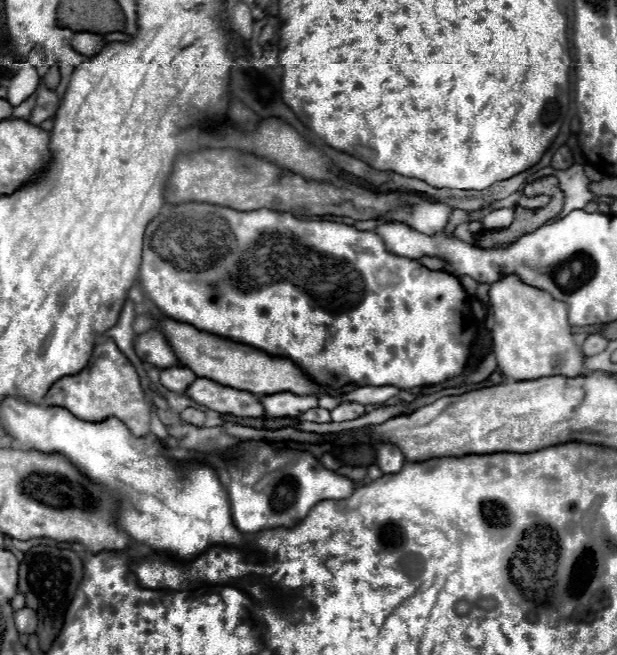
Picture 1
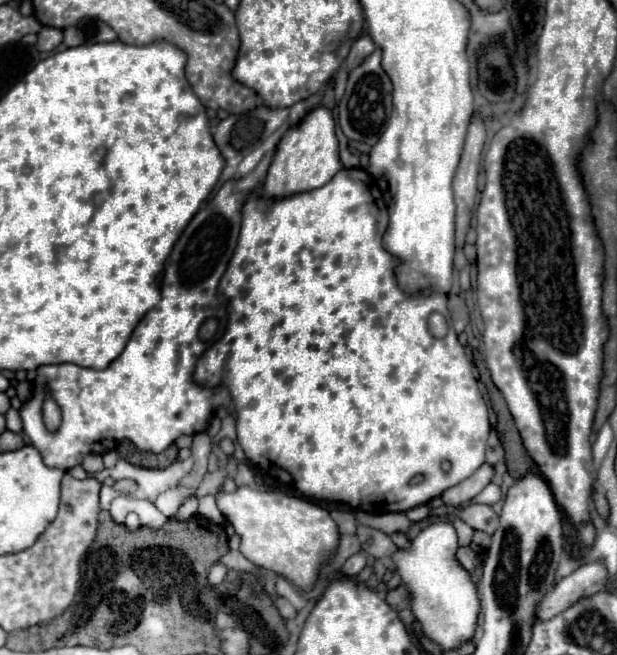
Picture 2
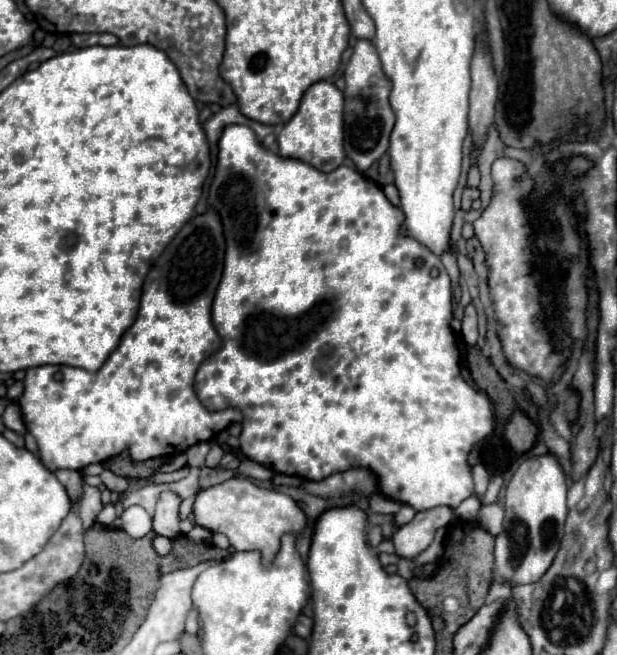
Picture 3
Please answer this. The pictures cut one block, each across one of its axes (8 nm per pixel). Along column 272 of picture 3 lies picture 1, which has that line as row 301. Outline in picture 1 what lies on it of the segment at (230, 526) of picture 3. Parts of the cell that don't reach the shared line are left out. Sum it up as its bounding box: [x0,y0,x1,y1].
[490,276,590,382]

